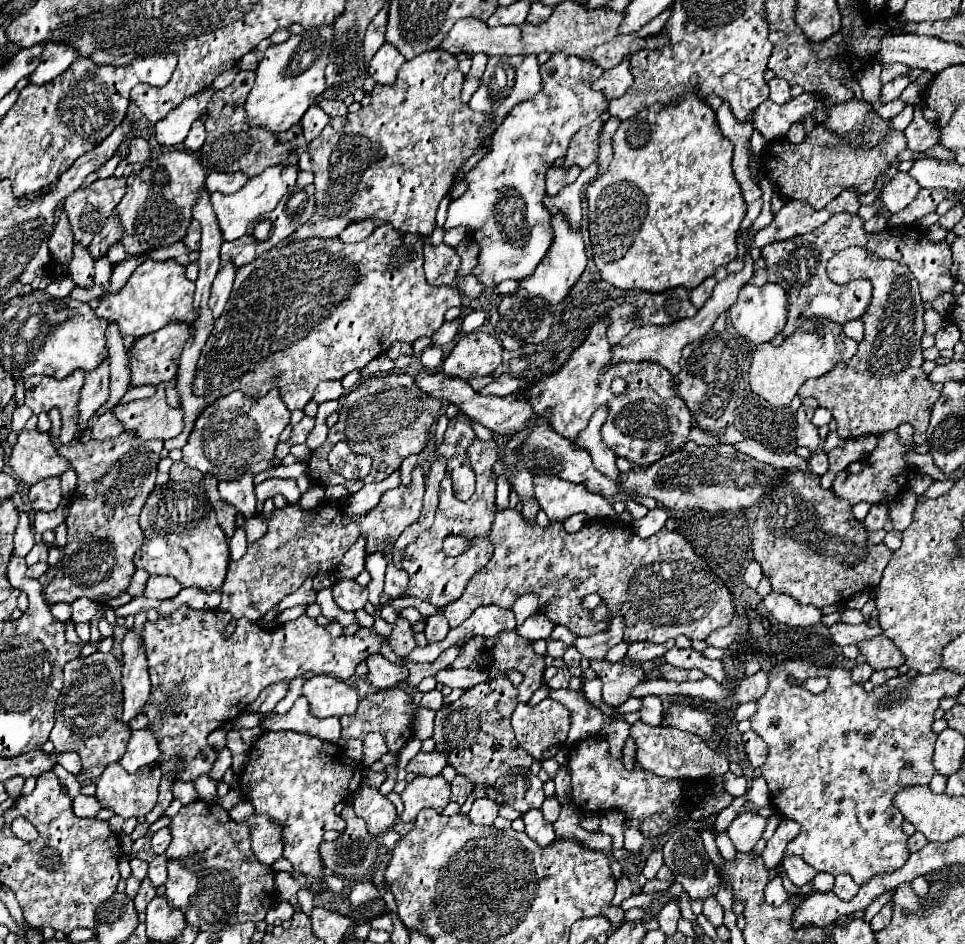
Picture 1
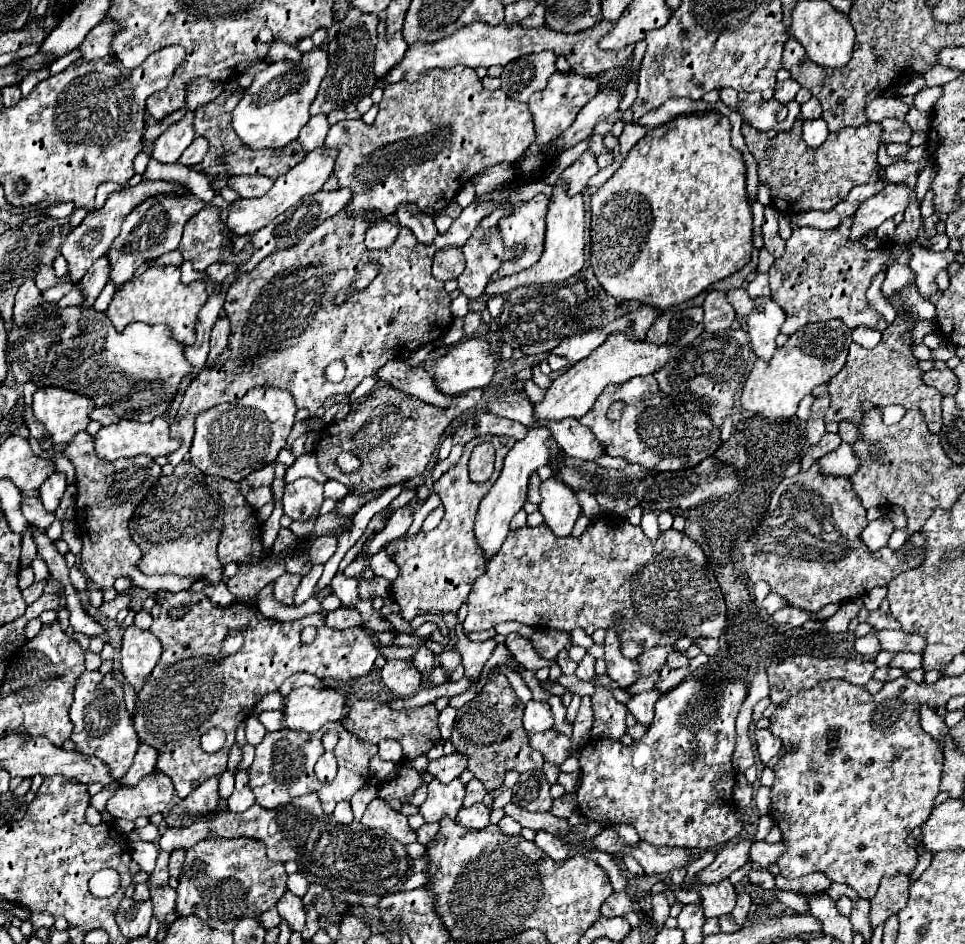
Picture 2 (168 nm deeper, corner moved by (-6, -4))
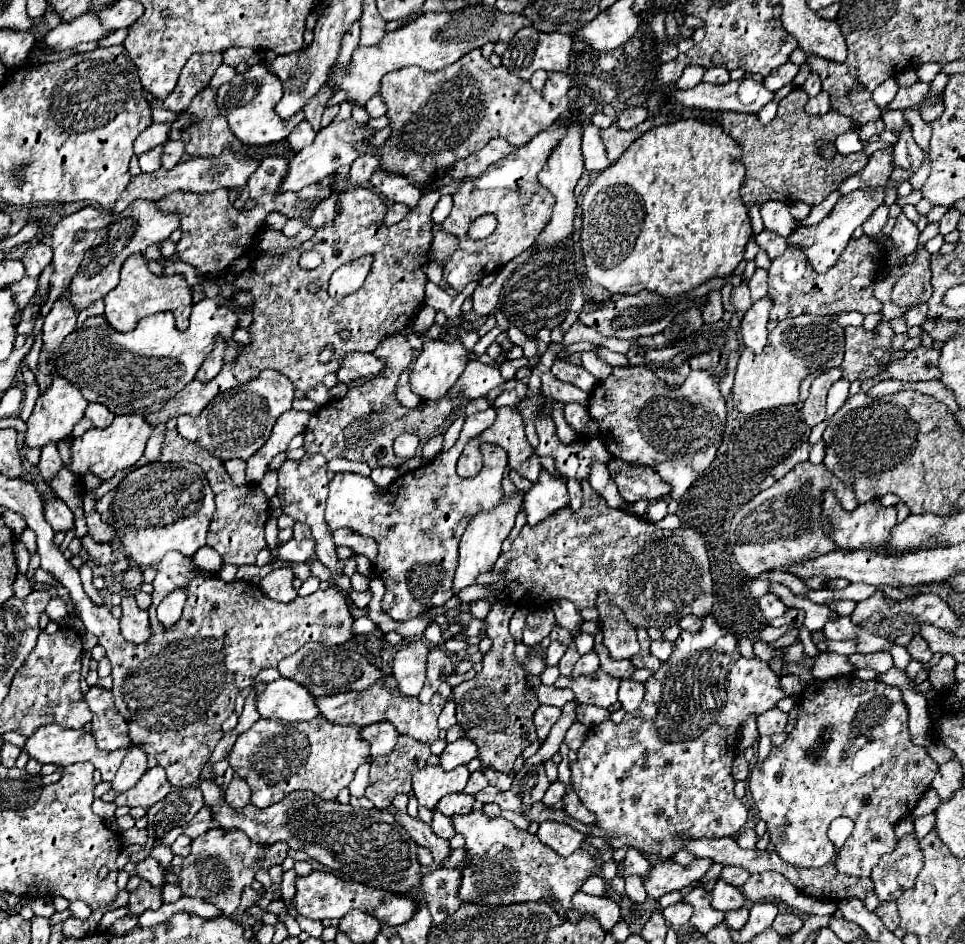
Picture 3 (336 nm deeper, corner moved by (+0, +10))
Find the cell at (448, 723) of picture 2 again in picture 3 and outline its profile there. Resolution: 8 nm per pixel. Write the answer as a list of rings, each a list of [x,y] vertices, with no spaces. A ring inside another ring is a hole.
[[[447,702],[443,712],[441,712],[441,716],[439,716],[439,728],[441,730],[449,730],[455,724],[457,724],[457,720],[455,720],[455,704]]]

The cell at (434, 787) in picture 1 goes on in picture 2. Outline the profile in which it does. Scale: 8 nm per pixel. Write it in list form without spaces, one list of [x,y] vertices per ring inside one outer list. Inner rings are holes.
[[[459,778],[451,780],[449,784],[441,784],[439,780],[431,780],[427,800],[419,806],[419,814],[425,822],[439,822],[443,816],[455,818],[463,806],[463,784]]]

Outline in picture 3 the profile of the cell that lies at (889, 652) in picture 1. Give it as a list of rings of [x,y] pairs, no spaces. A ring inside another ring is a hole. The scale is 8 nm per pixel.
[[[915,636],[913,642],[907,646],[907,650],[909,650],[913,660],[919,660],[923,664],[927,664],[933,658],[933,652],[927,648],[927,642],[921,636]]]

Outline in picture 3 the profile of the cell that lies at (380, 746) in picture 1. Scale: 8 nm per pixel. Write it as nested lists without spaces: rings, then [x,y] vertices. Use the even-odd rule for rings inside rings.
[[[377,722],[377,724],[365,726],[365,728],[361,728],[359,736],[363,736],[363,740],[369,742],[373,760],[379,758],[379,756],[391,754],[395,744],[397,744],[397,738],[399,738],[395,726],[389,724],[389,722]]]

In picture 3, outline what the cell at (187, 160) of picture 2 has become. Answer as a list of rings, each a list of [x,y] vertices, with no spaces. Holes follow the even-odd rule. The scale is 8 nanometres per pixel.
[[[169,140],[165,146],[163,146],[163,156],[161,156],[161,168],[173,168],[181,158],[183,158],[183,152],[185,152],[185,144],[183,142],[175,142],[175,140]]]

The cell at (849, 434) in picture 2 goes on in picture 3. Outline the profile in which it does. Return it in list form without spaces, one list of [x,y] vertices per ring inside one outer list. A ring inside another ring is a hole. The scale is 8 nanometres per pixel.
[[[915,348],[905,354],[901,360],[893,360],[885,371],[879,376],[861,382],[861,390],[867,392],[878,382],[886,379],[900,380],[903,382],[917,382],[939,380],[941,372],[937,368],[939,352],[933,348]]]

